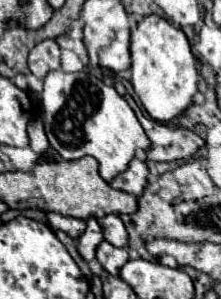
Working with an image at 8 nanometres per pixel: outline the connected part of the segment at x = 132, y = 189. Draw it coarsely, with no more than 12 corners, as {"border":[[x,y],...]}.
{"border":[[134,158],[112,186],[136,196],[148,184],[148,166]]}

